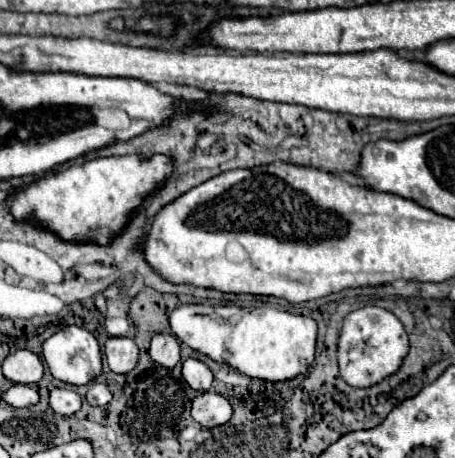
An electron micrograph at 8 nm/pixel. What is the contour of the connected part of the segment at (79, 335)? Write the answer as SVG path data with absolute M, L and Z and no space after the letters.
M69 325L43 343L43 357L55 379L71 385L87 385L101 375L101 349L97 339L83 327Z

